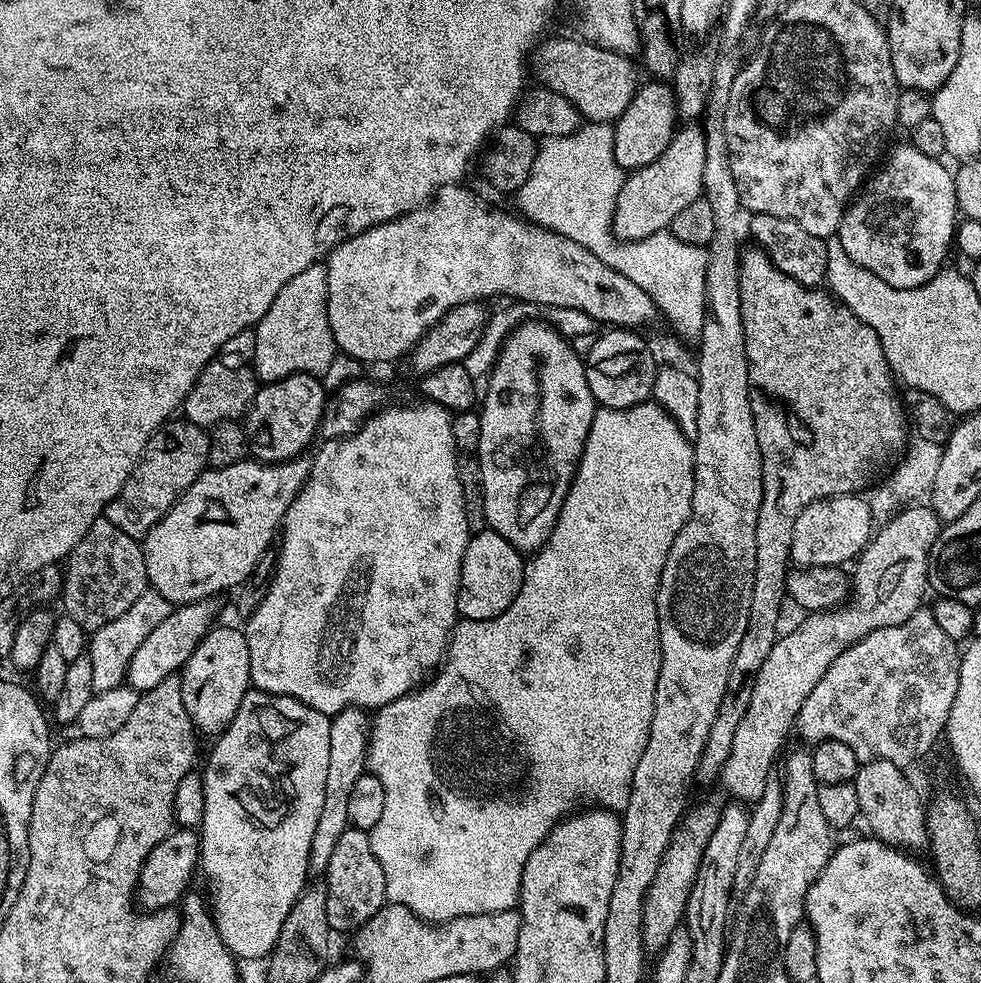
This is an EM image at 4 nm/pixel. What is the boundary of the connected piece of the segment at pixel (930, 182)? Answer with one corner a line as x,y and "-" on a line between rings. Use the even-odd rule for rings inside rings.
908,142
894,149
892,157
886,160
883,161
884,169
882,164
879,171
867,181
863,191
848,205
848,211
840,223
838,238
842,242
842,250
846,250
846,254
858,262
858,266
870,270
870,274
878,274
882,282
895,288
917,288
945,267
948,247
953,247
958,223
956,182
944,162
922,154
922,150

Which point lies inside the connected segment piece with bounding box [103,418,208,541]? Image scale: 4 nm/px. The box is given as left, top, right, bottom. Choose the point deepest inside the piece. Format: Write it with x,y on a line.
177,453

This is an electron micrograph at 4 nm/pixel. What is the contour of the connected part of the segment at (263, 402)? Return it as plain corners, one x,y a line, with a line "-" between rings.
303,372
287,376
281,380
273,380
257,387
256,397
252,400
252,407
246,413
243,421
245,432
248,433
248,451
255,459
266,464
282,464
285,460
295,460
300,452
312,439
317,439
320,431
320,421
324,419
326,391
323,383
317,377

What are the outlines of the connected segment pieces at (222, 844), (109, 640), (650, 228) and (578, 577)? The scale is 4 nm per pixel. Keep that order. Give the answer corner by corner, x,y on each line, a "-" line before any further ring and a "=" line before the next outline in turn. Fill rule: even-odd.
249,690
242,698
242,706
238,706
238,714
234,714
234,722
226,731
215,737
216,745
208,756
208,765
202,768
204,789
206,790
206,810
204,823
200,833
200,868
202,876
208,879
213,888
212,900
210,896
210,915
216,923
218,934
222,942
232,952
237,961
260,960
272,955
274,946
278,942
278,934
282,934
282,922
294,906
309,883
310,873
310,842
314,842
314,830
318,827
318,814
322,814
322,802
326,802
326,765
330,762
330,726
331,719
318,710
306,706
306,702
298,702
289,696
275,696
269,692
=
149,590
142,594
142,598
138,598
138,602
134,602
134,606
130,606
126,614
122,614
122,618
114,618
114,622
106,622
106,626
91,633
86,644
86,655
90,658
94,692
114,690
119,684
125,683
134,650
142,646
154,626
158,626
158,622
162,622
162,618
166,618
166,614
170,614
173,607
169,600
162,598
162,594
=
684,126
673,135
670,146
666,146
666,150
662,150
662,154
658,158
654,158
654,162
650,162
650,166
635,169
625,179
622,190
618,190
618,202
614,206
614,214
612,215
612,231
615,232
617,240
641,240
642,238
650,238
650,234
655,232
663,232
674,222
674,218
681,210
686,210
686,206
690,206
690,202
701,199
704,183
702,182
702,170
706,167
706,138
704,137
704,129
700,126
=
645,402
635,404
629,408
601,408
597,407
594,414
594,422
590,426
590,434
584,443
584,449
580,455
580,464
576,468
576,475
572,478
572,484
568,488
566,498
562,502
560,512
556,515
554,530
550,530
550,538
541,548
537,548
531,553
524,569
524,581
520,587
520,593
510,602
510,606
502,614
498,614
492,620
466,620
461,619
453,628
451,636
448,638
446,655
439,665
438,671
431,677
432,684
425,683
417,687
406,696
399,696
394,702
384,705
375,713
370,724
370,735
368,738
368,763
367,771
382,782
382,790
386,790
386,807
382,810
382,818
378,818
378,826
374,826
368,832
370,838
370,850
374,850
374,858
378,858
378,866
382,866
382,874
386,874
386,894
388,900
393,904
401,904
411,910
415,916
430,924
444,924
447,920
462,918
470,914
490,914
491,912
501,912
502,910
513,910
520,903
520,883
522,882
522,870
530,858
530,854
541,842
552,833
553,828
565,819
569,814
577,811
579,800
593,800
593,805
601,809
617,814
623,813
630,798
630,790
634,782
634,769
638,766
638,758
642,758
642,750
646,750
646,742
650,734
650,722
654,714
654,690
658,686
658,670
660,669
660,623
656,613
656,591
658,582
662,578
662,570
666,566
666,558
670,554
670,546
674,546
674,538
686,526
690,518
690,510
694,502
694,482
696,481
696,453
694,444
689,437
682,434
678,422
670,418
670,414
665,408
655,402

